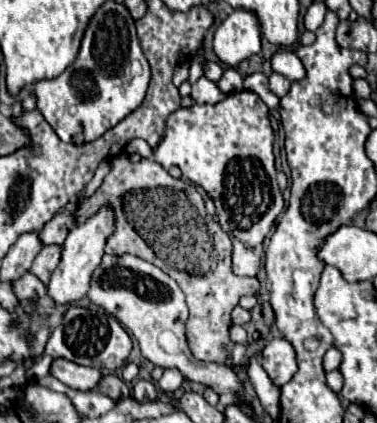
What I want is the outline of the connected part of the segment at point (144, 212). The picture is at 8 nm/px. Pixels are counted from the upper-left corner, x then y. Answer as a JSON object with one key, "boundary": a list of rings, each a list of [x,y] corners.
{"boundary":[[[119,155],[109,171],[109,175],[103,179],[101,187],[91,195],[79,201],[77,213],[75,213],[75,225],[85,223],[89,215],[95,215],[101,207],[113,207],[115,213],[115,231],[109,235],[105,253],[109,255],[137,255],[153,265],[157,265],[161,271],[165,271],[169,277],[173,277],[183,293],[187,295],[189,305],[189,319],[187,319],[187,343],[191,353],[205,361],[205,317],[231,317],[233,307],[239,303],[243,295],[255,295],[259,291],[259,283],[255,277],[239,277],[231,271],[231,239],[221,229],[219,223],[215,223],[207,211],[203,197],[197,193],[197,189],[183,179],[173,179],[159,163],[153,159],[141,159],[139,163],[131,163],[129,157]]]}

